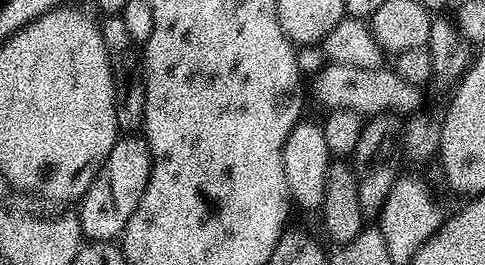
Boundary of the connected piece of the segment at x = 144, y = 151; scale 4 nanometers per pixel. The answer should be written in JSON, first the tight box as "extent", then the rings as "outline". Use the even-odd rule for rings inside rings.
{"extent":[77,133,151,241],"outline":[[[127,133],[115,140],[109,157],[105,157],[105,165],[101,165],[97,177],[93,177],[93,185],[89,185],[77,207],[84,240],[115,241],[122,236],[129,217],[139,208],[150,172],[151,151],[146,139]]]}

